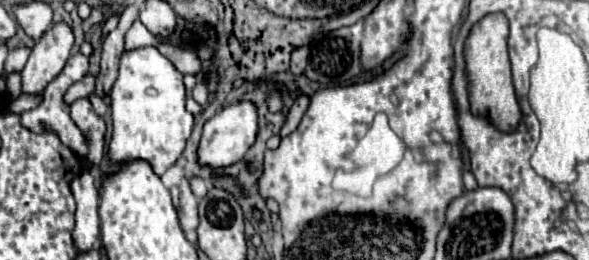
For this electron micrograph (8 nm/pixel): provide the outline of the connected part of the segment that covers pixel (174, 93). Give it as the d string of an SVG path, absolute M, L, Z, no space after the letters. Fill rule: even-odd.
M156 48L126 50L120 56L118 78L108 94L112 114L112 142L110 158L114 162L130 162L142 158L150 162L152 170L162 176L172 166L190 138L194 118L186 112L186 92L182 72L164 58Z

